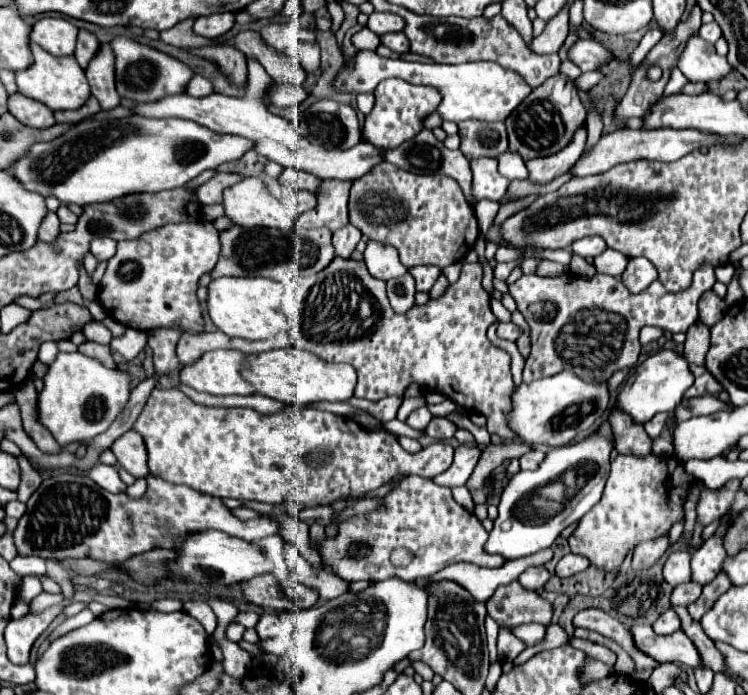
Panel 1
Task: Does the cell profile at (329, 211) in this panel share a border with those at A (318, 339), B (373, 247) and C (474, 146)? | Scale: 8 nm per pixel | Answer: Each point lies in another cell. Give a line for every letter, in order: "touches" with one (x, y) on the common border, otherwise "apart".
A: apart
B: apart
C: apart

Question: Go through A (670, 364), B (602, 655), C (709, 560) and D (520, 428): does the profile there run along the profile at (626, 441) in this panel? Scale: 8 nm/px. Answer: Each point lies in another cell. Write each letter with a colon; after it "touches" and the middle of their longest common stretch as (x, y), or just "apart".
A: touches (629, 414)
B: apart
C: apart
D: touches (607, 411)

